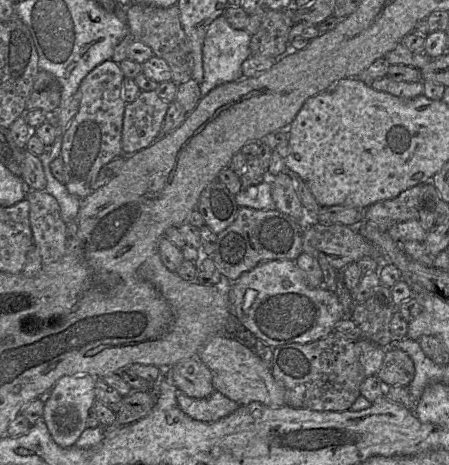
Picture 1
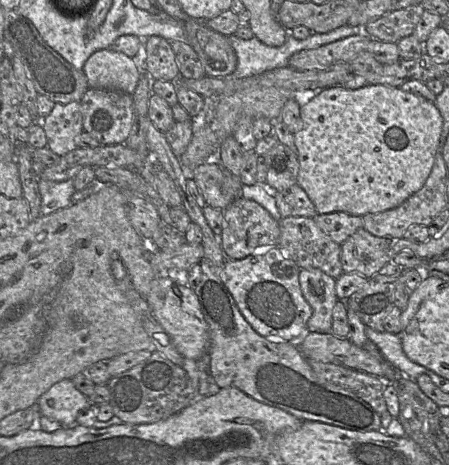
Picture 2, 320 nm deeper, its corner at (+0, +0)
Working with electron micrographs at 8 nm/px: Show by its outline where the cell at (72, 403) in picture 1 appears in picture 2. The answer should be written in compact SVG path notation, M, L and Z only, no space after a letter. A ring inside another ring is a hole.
M63 379L43 393L36 405L40 415L59 421L63 426L73 426L78 413L91 403L71 379Z

